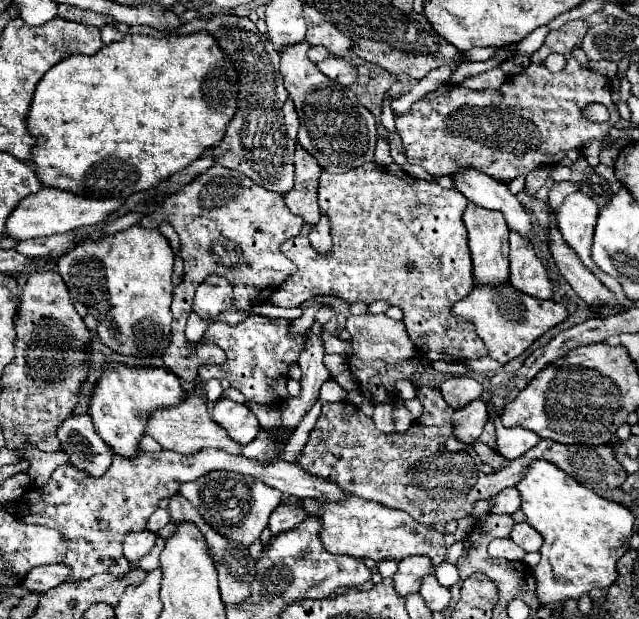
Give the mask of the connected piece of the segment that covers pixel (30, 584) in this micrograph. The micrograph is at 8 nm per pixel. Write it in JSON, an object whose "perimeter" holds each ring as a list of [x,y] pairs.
{"perimeter":[[[63,564],[37,566],[35,570],[29,570],[29,574],[25,576],[25,582],[21,582],[21,588],[29,590],[29,592],[43,594],[43,592],[59,586],[67,578],[69,578],[69,568]]]}

